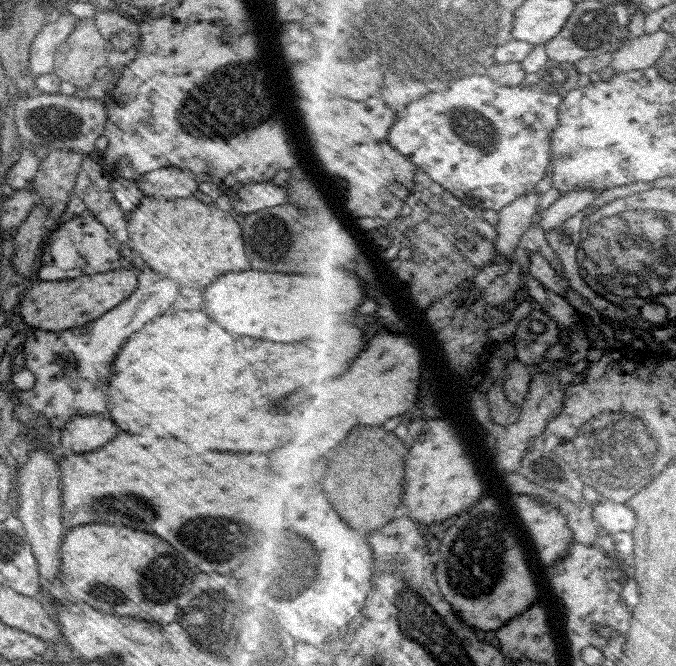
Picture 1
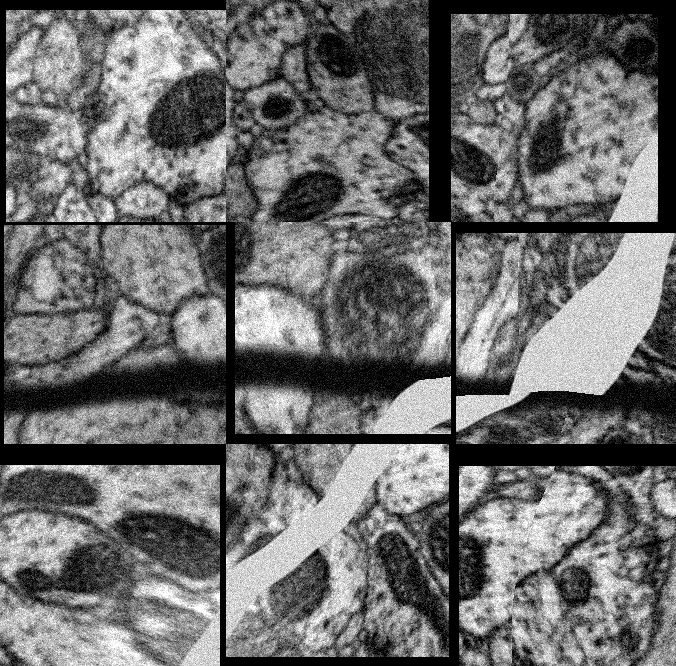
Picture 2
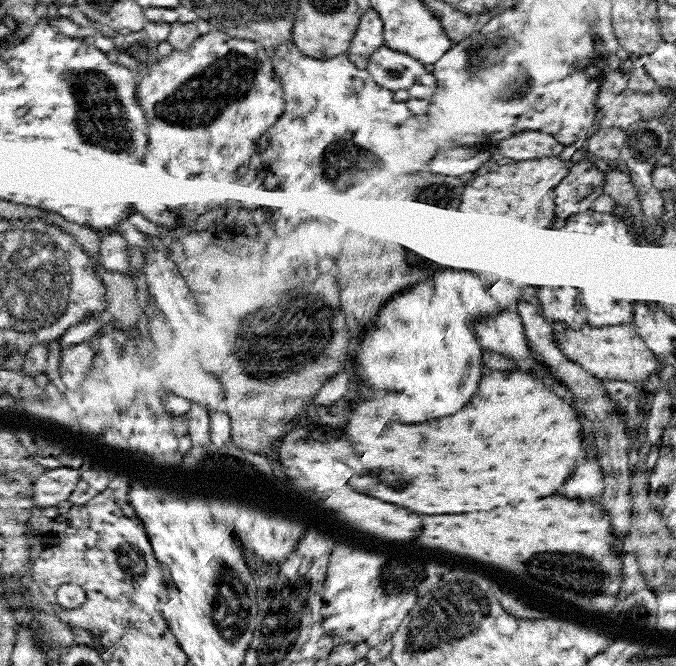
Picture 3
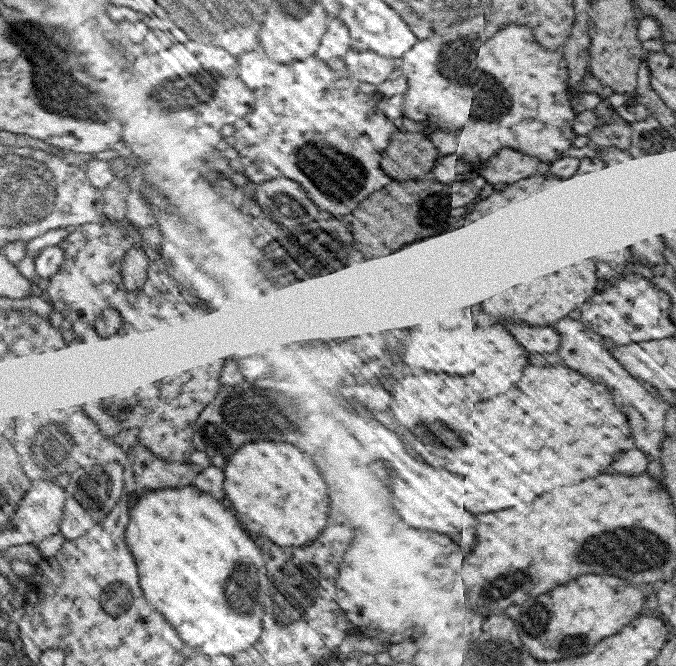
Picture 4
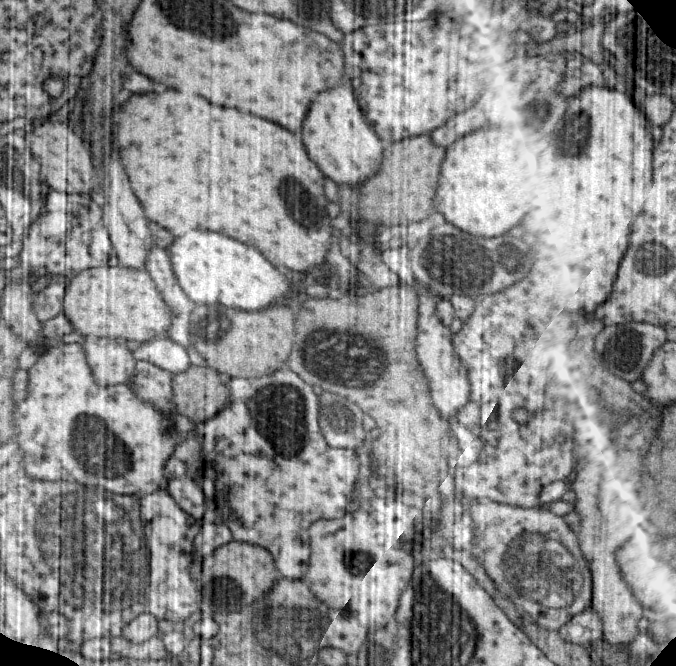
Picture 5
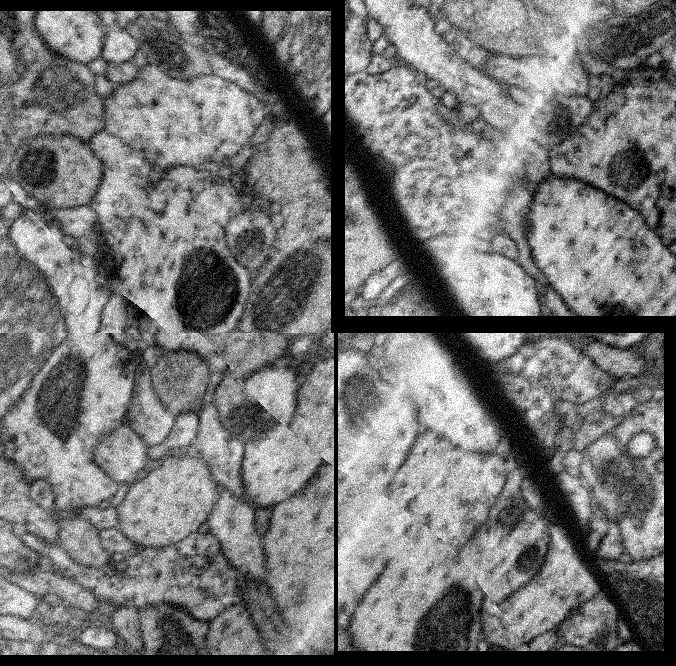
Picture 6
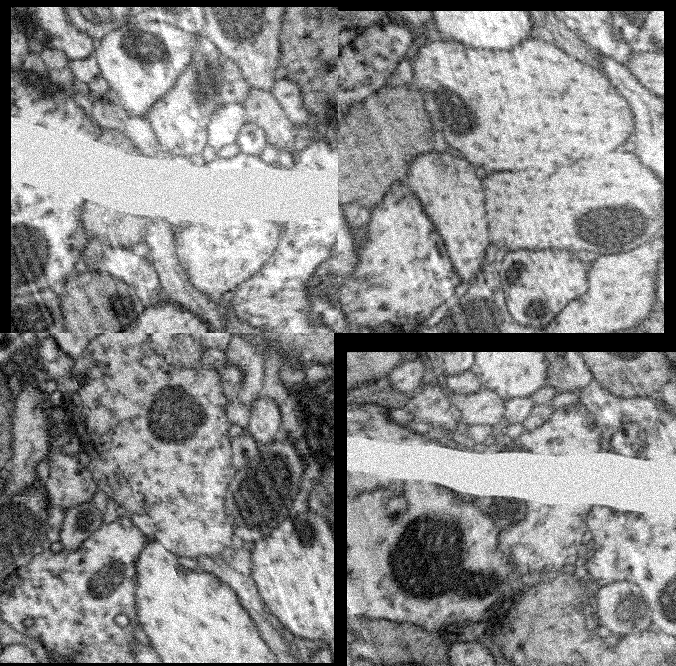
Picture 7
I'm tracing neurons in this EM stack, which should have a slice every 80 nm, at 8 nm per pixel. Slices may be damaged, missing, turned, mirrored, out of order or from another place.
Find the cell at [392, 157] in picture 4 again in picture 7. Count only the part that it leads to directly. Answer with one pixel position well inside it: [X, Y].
[106, 216]

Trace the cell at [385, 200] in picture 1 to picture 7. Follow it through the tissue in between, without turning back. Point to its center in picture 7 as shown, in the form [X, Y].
[17, 209]

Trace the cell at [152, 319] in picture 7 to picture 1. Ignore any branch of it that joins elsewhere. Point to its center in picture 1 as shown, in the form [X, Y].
[285, 308]

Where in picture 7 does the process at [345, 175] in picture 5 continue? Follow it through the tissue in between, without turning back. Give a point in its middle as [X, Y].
[450, 191]

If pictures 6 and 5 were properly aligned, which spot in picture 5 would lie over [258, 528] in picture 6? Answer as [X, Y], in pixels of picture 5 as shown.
[147, 229]

